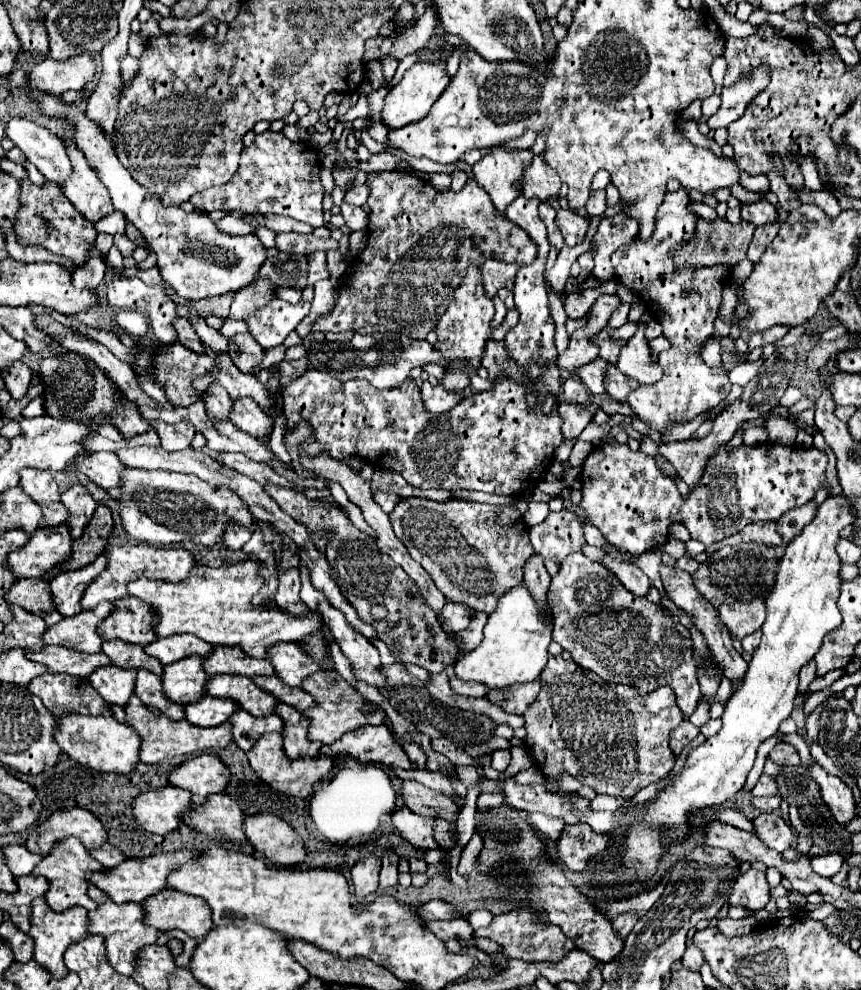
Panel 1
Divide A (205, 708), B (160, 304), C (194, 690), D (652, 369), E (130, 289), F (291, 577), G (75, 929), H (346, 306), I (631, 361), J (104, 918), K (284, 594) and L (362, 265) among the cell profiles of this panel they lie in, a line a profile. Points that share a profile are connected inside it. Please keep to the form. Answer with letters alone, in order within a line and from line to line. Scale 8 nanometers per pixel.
A
B E
C
D I
F K
G
H L
J

